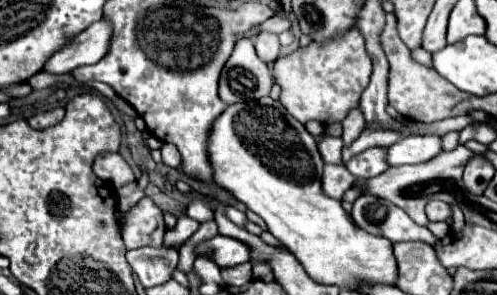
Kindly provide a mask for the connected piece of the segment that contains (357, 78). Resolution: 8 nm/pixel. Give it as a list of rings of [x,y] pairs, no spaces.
[[[356,28],[326,44],[310,42],[306,48],[298,48],[274,62],[274,78],[282,88],[280,102],[302,124],[308,120],[322,124],[342,122],[346,112],[358,104],[370,74],[372,62],[364,50],[364,38]]]

